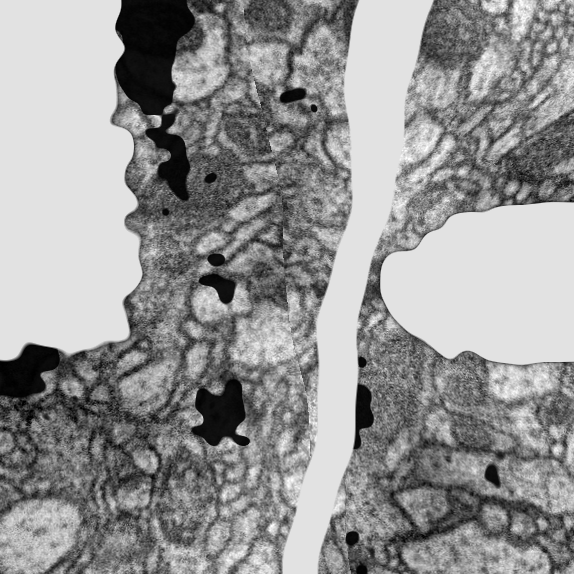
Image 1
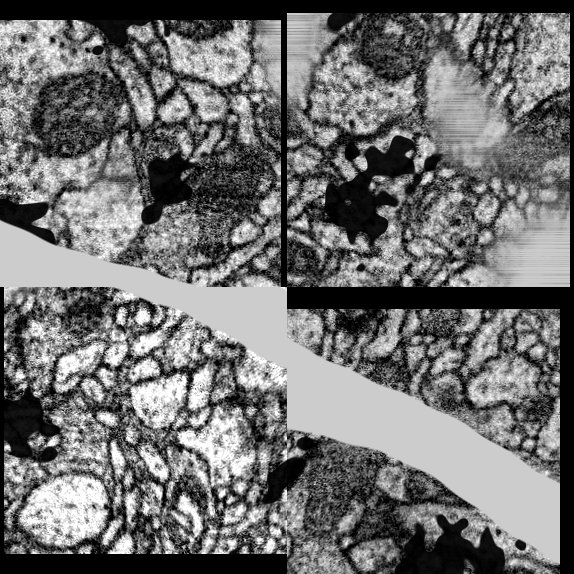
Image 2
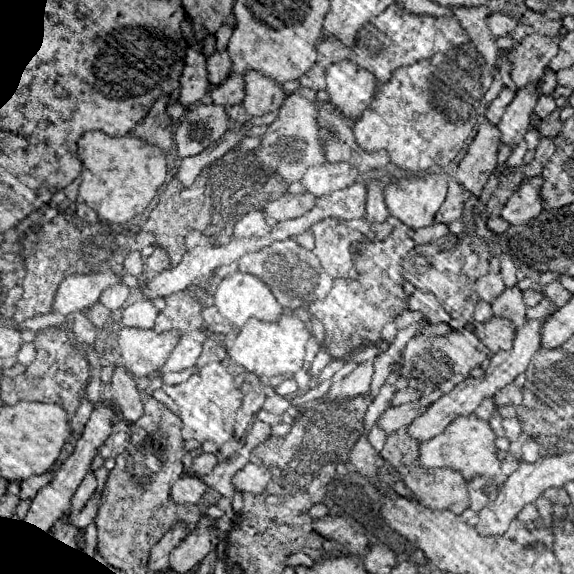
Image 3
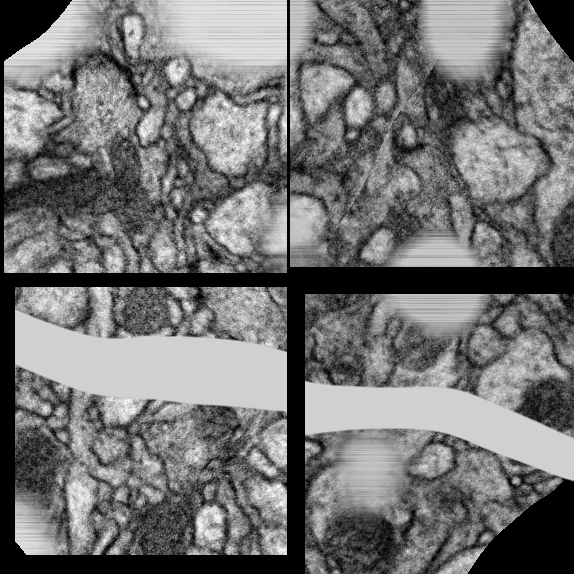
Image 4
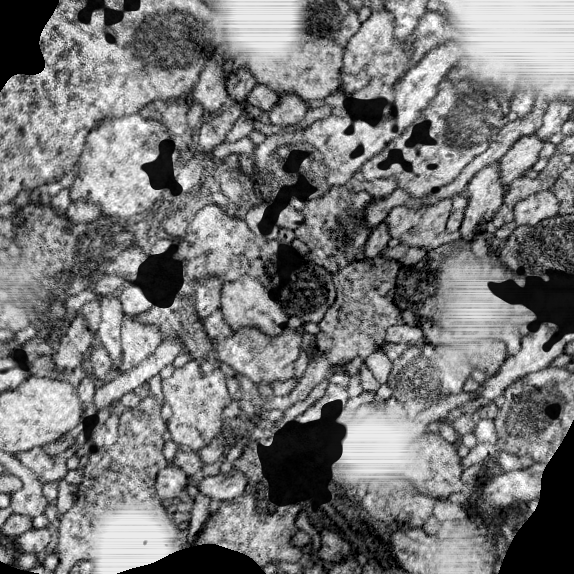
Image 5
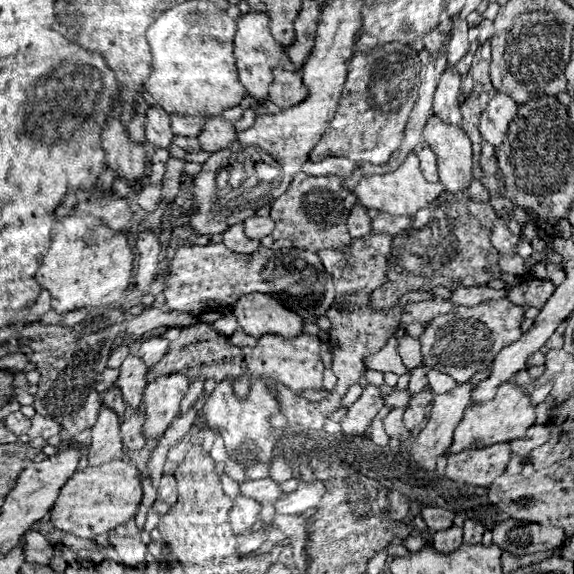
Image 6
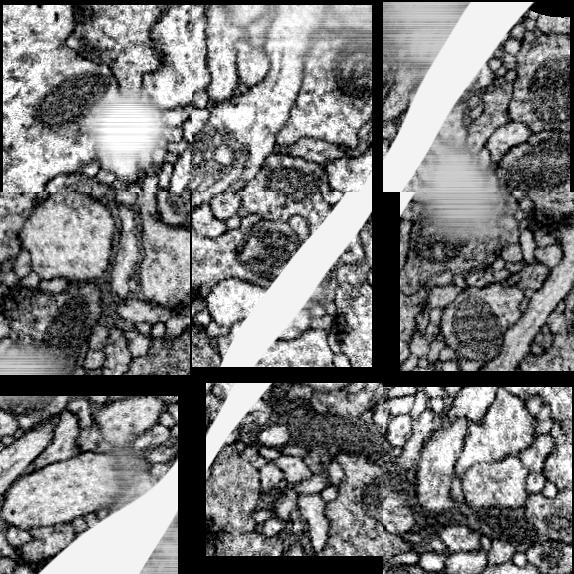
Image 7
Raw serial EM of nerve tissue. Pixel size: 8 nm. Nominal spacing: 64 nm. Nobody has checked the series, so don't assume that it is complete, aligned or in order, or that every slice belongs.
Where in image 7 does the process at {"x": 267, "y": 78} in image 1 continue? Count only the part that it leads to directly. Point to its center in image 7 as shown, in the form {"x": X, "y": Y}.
{"x": 252, "y": 62}

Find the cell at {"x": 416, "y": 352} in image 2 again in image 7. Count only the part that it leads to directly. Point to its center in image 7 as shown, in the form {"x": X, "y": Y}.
{"x": 399, "y": 429}

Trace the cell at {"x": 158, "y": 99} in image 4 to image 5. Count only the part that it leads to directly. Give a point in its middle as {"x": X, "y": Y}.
{"x": 200, "y": 512}

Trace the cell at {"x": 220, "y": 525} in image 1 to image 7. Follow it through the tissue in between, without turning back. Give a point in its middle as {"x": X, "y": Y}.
{"x": 271, "y": 474}

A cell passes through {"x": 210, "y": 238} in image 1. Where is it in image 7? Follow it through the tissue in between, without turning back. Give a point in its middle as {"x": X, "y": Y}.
{"x": 204, "y": 223}

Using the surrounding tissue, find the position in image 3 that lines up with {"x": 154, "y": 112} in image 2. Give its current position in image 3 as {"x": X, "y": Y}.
{"x": 203, "y": 85}

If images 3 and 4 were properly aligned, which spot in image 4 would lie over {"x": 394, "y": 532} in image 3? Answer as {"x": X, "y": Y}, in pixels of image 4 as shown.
{"x": 25, "y": 204}

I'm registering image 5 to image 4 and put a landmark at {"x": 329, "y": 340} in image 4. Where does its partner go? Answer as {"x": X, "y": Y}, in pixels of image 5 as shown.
{"x": 342, "y": 252}

